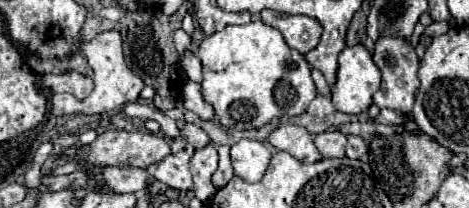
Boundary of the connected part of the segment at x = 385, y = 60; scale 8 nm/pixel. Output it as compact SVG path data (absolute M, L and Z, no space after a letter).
M381 36L379 40L375 40L375 48L373 48L371 56L375 60L375 66L381 70L381 86L375 92L373 102L379 108L391 108L397 114L411 114L415 90L419 88L419 78L417 78L419 56L417 56L411 40L403 40L403 38L395 38L395 36Z

